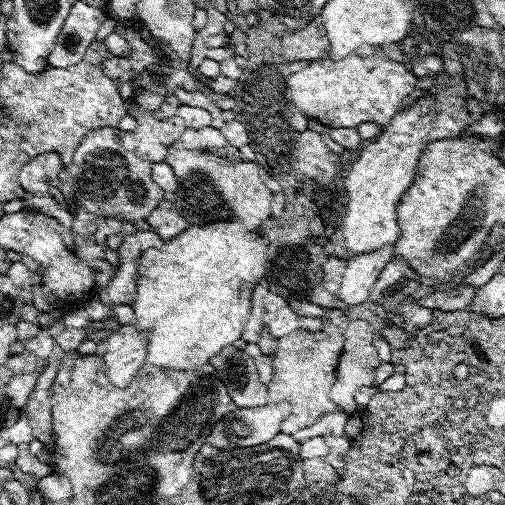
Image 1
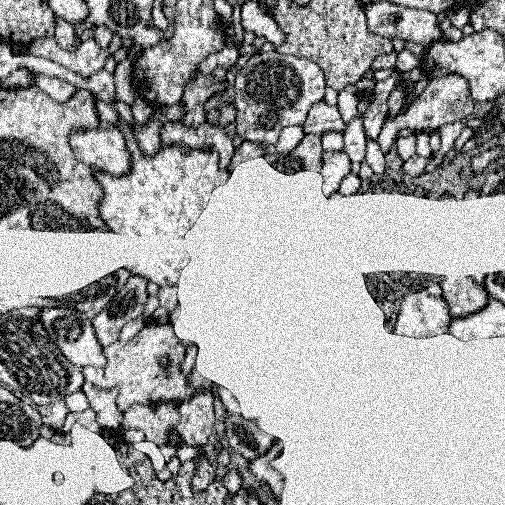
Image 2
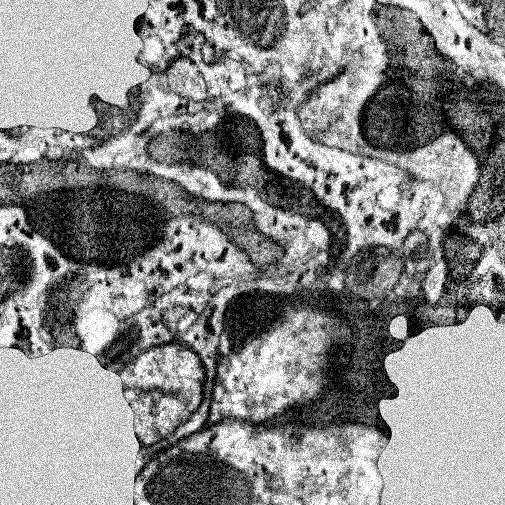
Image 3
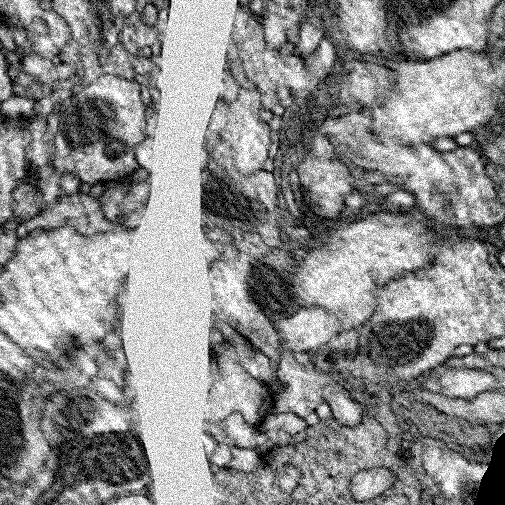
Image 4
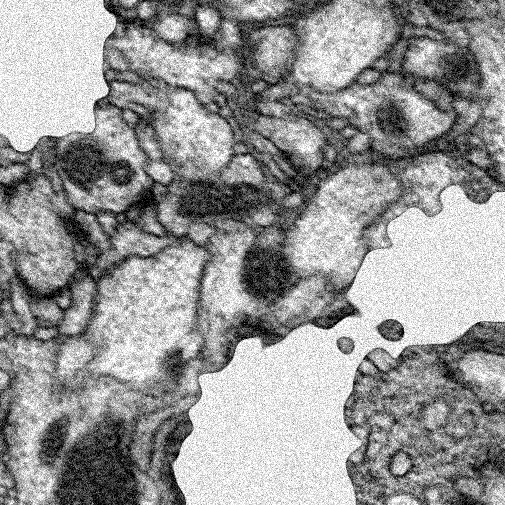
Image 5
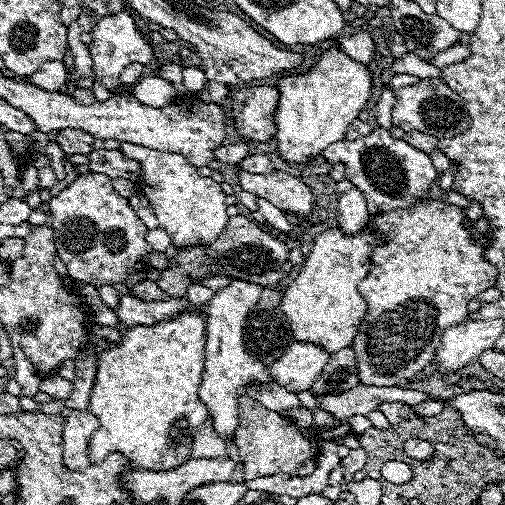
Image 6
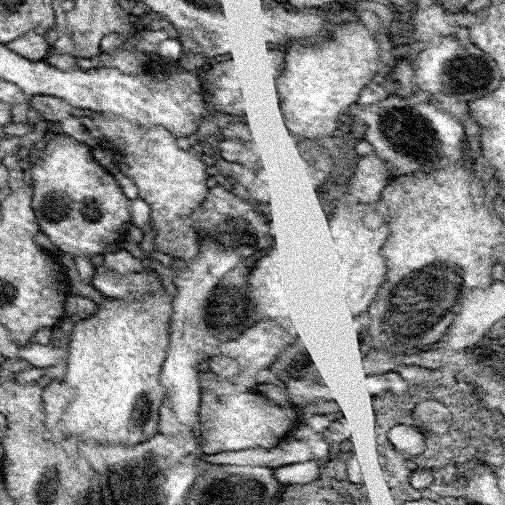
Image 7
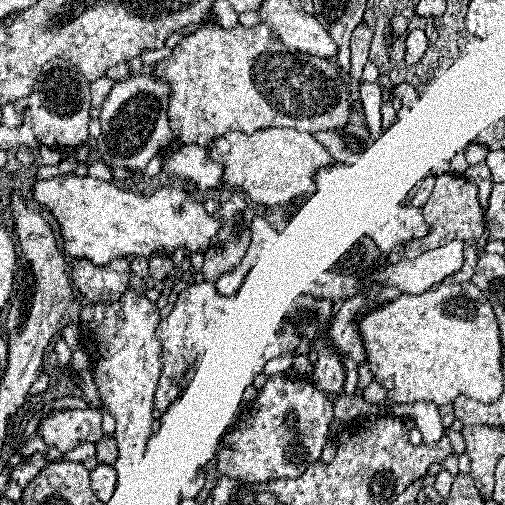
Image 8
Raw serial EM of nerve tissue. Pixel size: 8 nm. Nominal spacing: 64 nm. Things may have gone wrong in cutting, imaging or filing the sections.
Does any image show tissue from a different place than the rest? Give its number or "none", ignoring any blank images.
3

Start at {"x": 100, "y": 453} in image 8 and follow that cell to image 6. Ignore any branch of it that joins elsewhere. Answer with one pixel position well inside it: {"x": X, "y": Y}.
{"x": 84, "y": 96}

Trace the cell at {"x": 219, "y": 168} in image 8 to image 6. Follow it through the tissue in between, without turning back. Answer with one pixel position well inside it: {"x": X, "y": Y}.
{"x": 353, "y": 218}

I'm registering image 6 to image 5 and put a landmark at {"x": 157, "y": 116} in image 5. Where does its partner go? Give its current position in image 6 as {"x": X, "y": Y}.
{"x": 151, "y": 182}

